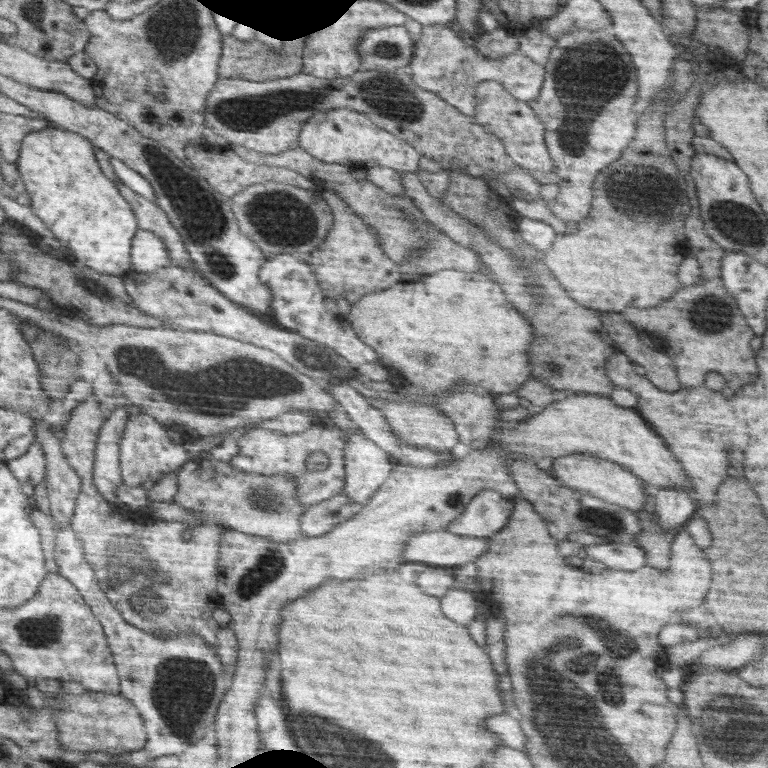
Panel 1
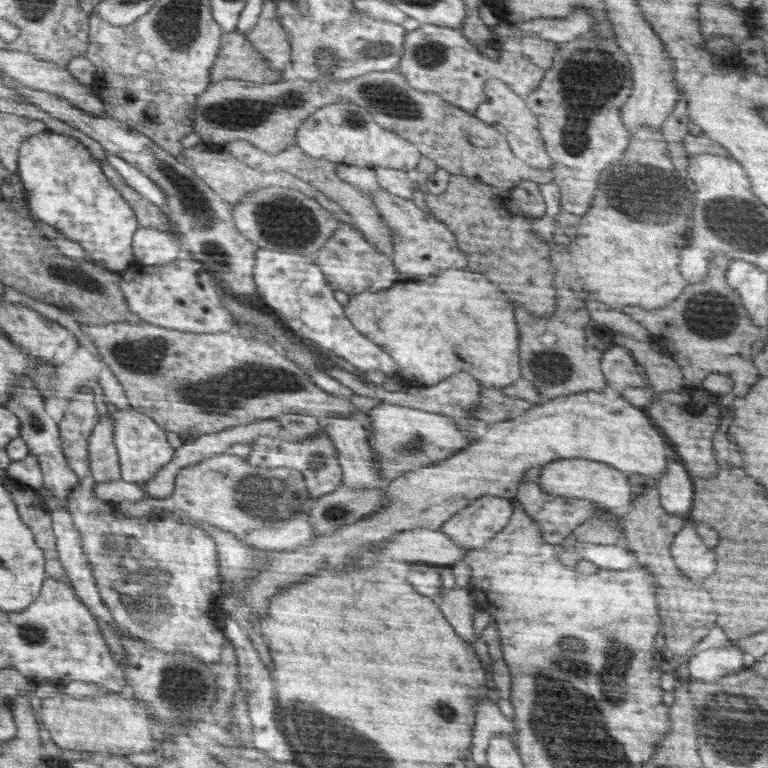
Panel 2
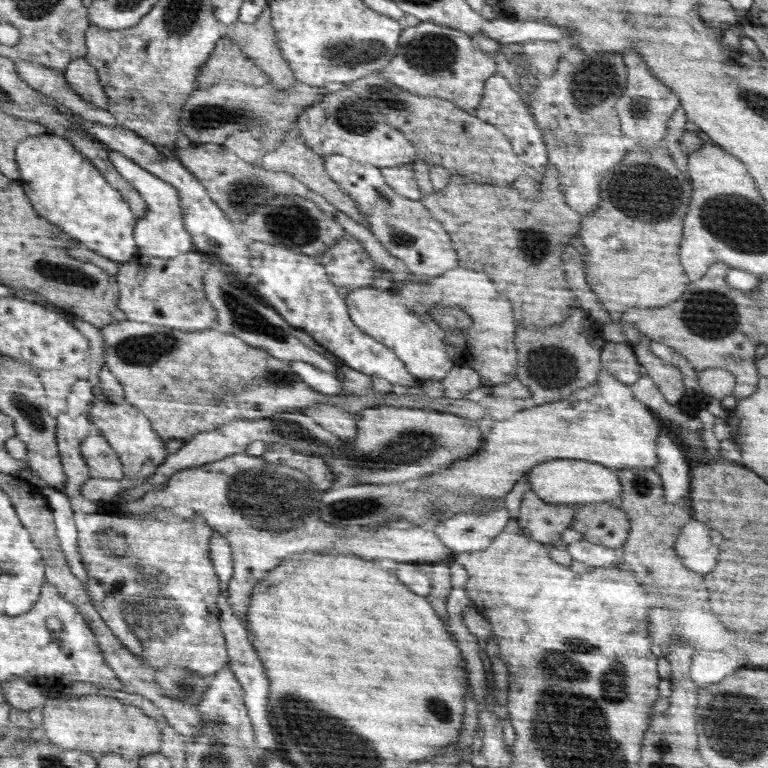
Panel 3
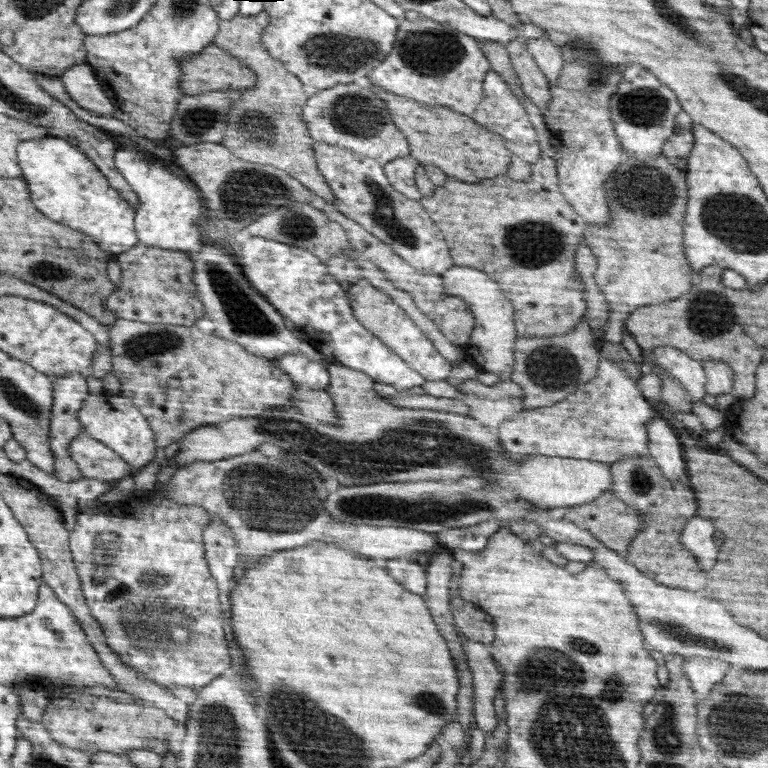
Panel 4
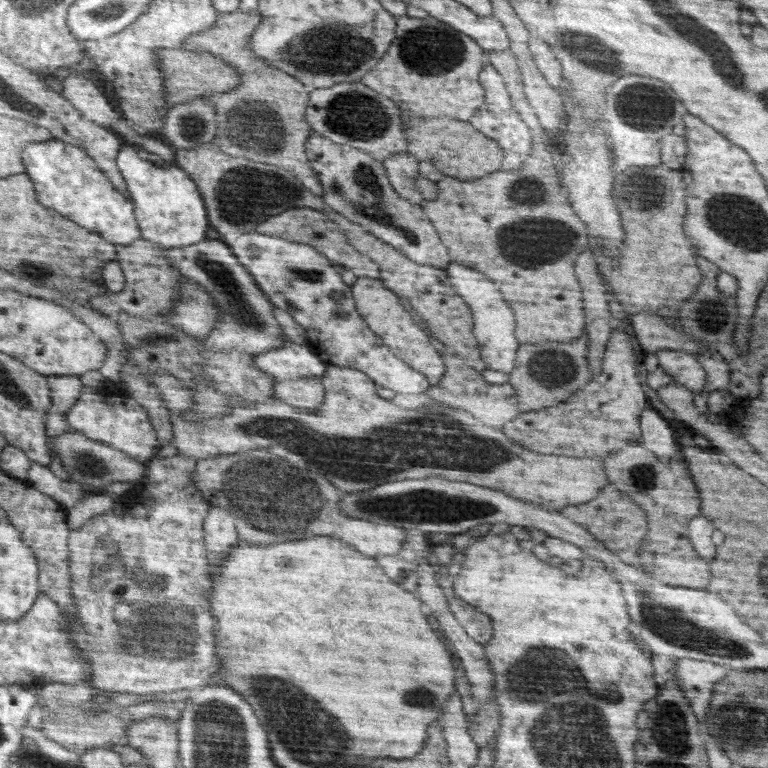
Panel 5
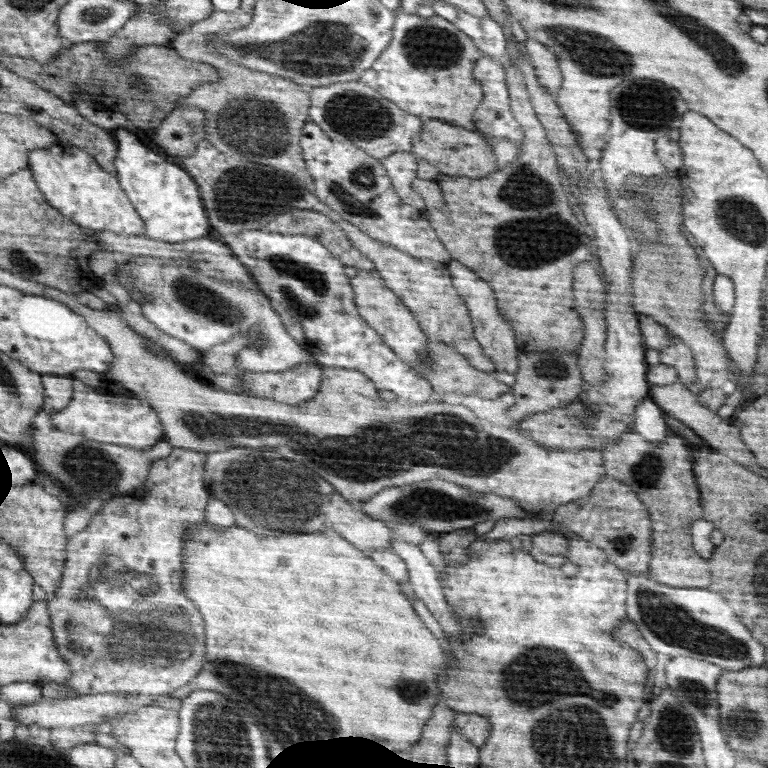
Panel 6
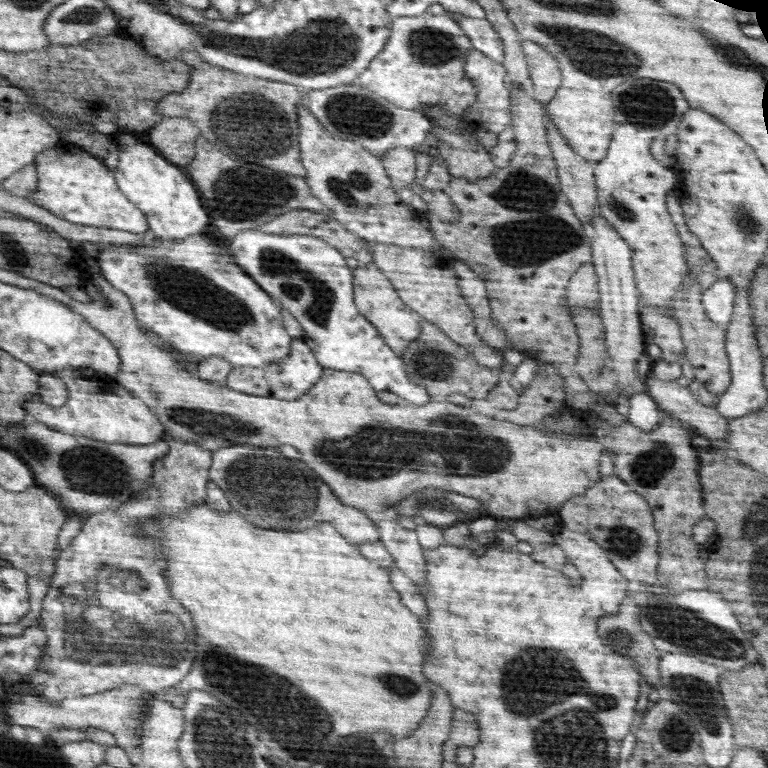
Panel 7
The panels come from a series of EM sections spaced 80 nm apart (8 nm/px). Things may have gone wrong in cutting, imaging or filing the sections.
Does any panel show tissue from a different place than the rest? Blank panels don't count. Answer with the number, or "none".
none

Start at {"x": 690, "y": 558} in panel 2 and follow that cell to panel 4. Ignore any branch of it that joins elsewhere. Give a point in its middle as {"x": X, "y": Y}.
{"x": 698, "y": 534}

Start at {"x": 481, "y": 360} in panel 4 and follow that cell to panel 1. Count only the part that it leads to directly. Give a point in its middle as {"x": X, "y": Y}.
{"x": 455, "y": 328}

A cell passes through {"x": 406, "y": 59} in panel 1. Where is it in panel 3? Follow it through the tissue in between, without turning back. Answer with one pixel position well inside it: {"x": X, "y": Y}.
{"x": 328, "y": 36}

